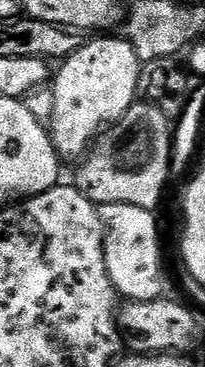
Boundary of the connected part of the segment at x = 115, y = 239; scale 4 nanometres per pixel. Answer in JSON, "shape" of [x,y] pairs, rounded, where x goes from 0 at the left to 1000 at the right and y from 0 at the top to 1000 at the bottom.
{"shape":[[[610,556],[483,559],[507,608],[507,700],[546,782],[610,820],[776,817],[805,804],[800,741],[780,733],[780,621],[737,575]]]}

